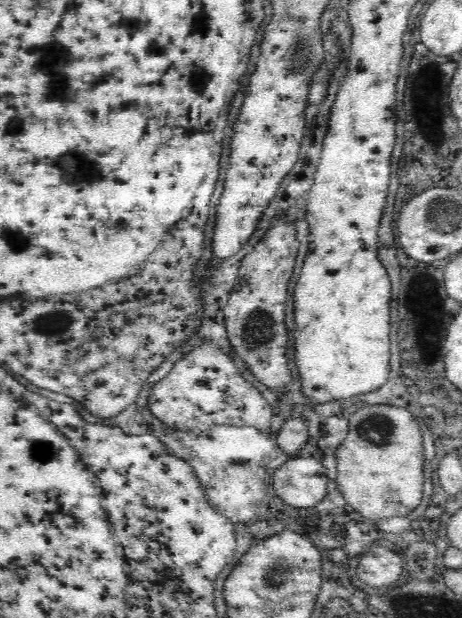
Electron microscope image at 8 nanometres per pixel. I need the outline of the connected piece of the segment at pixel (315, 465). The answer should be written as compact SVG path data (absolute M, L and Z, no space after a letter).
M292 458L272 478L273 491L294 507L314 507L320 503L328 487L327 469L314 458Z

